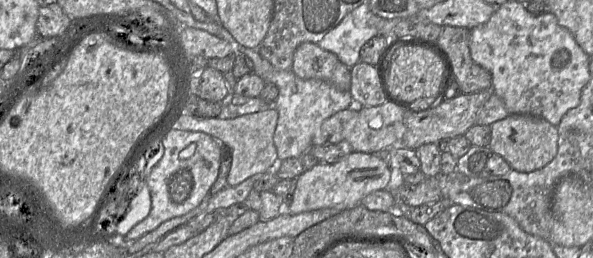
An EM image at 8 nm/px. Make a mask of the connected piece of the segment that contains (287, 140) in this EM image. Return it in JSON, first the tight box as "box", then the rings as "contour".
{"box":[238,47,354,161],"contour":[[[238,47],[254,64],[254,73],[260,76],[265,83],[272,83],[278,88],[278,97],[274,108],[278,111],[278,121],[274,133],[274,144],[279,161],[288,158],[300,158],[313,146],[313,137],[322,123],[339,111],[354,107],[349,92],[339,90],[330,83],[314,79],[301,79],[293,70],[279,70],[264,59],[257,49]]]}

